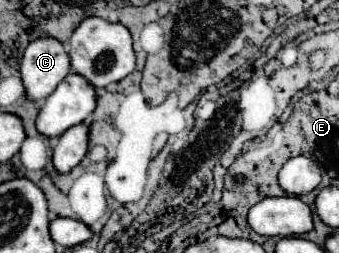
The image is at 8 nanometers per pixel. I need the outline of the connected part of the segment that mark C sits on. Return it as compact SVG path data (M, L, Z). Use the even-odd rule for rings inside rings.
M39 37L25 49L21 79L31 101L41 101L71 73L71 57L55 37Z

